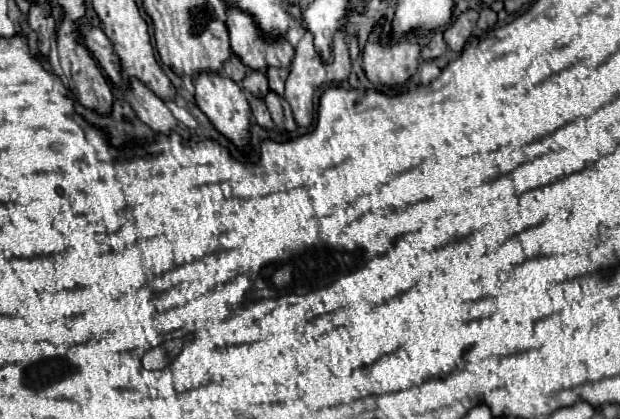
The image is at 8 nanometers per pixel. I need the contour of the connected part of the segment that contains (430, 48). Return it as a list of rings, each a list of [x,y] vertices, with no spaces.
[[[434,32],[434,36],[430,38],[430,42],[422,48],[422,58],[424,60],[430,60],[430,58],[438,58],[440,54],[446,52],[446,42],[442,38],[442,32]]]

